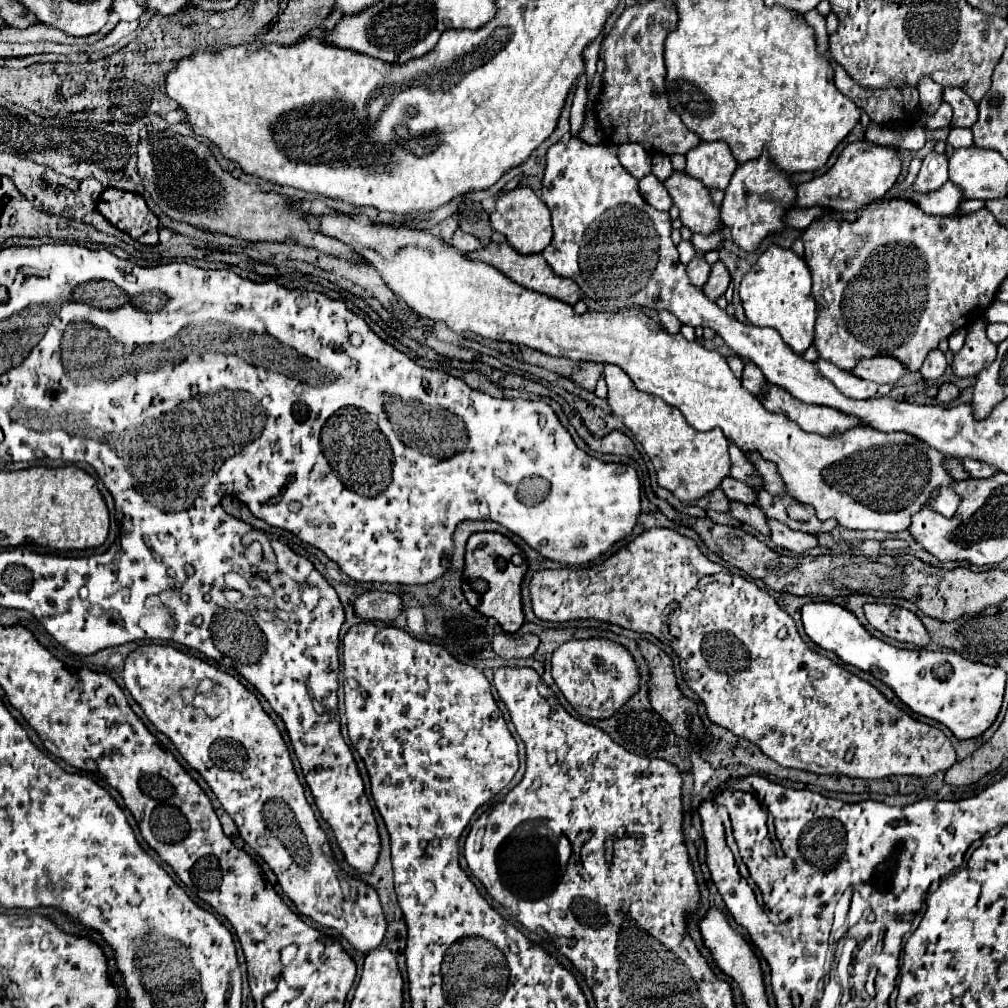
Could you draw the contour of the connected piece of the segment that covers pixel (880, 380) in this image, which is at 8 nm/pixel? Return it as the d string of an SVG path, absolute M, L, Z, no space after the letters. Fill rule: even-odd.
M875 356L859 360L851 370L851 374L877 384L895 384L905 374L905 368L903 364L899 364L899 360L891 356Z

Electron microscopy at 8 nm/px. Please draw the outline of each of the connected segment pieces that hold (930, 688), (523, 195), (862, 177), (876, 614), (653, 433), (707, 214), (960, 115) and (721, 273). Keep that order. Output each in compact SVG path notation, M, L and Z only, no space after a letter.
M809 602L801 608L805 634L825 650L835 652L845 664L863 672L877 668L879 680L887 684L897 698L915 714L945 724L955 738L969 740L981 736L997 718L1005 692L1005 672L999 666L965 660L955 652L903 650L871 636L857 616L831 602Z
M515 188L511 192L499 194L495 212L489 216L493 230L507 236L509 244L521 252L521 254L539 254L543 252L551 240L553 240L553 228L551 228L551 212L545 206L545 202L531 190L531 188Z
M861 140L855 144L849 144L833 164L829 172L823 176L813 178L811 182L805 182L797 190L797 206L809 208L809 206L823 206L833 208L839 212L855 212L863 208L865 204L871 204L875 200L881 200L887 190L891 190L901 174L903 160L899 152L891 146L877 146L873 142Z
M865 604L863 610L869 624L885 636L899 642L911 642L921 648L929 644L929 634L923 628L923 622L911 610L893 604Z
M615 364L605 366L605 380L609 386L607 400L613 414L623 420L651 458L659 486L667 488L683 504L693 504L721 486L731 470L729 444L723 432L699 432L691 428L675 406L667 406L661 398L637 390L635 384L631 384L631 378Z
M673 172L673 176L663 184L671 194L675 206L681 210L681 222L693 234L709 236L715 234L719 226L723 226L719 206L713 204L709 188L705 188L699 180L683 172Z
M943 88L943 102L953 108L953 126L971 128L977 120L977 104L961 88Z
M715 262L715 264L711 266L709 280L707 280L705 286L703 286L703 294L705 294L709 300L715 302L719 296L725 294L729 282L731 282L731 276L729 276L725 264L723 264L723 262Z

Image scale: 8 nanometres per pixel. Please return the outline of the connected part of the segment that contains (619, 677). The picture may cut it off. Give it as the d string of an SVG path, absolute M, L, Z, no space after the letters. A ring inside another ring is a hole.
M591 638L591 640L571 640L561 644L553 654L553 680L563 692L563 696L571 702L571 706L579 712L579 716L589 718L607 718L613 710L621 708L629 696L637 692L637 672L631 654L609 640ZM605 700L613 700L613 710L603 710Z

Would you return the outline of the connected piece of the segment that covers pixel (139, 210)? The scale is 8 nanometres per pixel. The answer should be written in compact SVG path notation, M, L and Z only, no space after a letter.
M107 188L97 204L99 212L119 230L141 244L159 244L159 218L147 208L139 194Z

